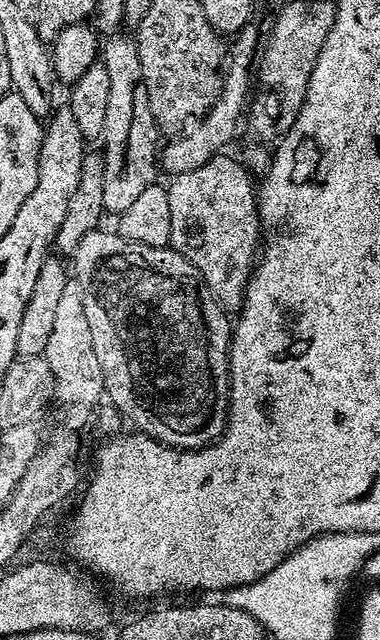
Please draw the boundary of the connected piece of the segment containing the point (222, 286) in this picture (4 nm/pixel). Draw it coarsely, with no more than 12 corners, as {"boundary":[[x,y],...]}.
{"boundary":[[227,153],[169,180],[170,246],[227,313],[260,255],[251,172]]}

